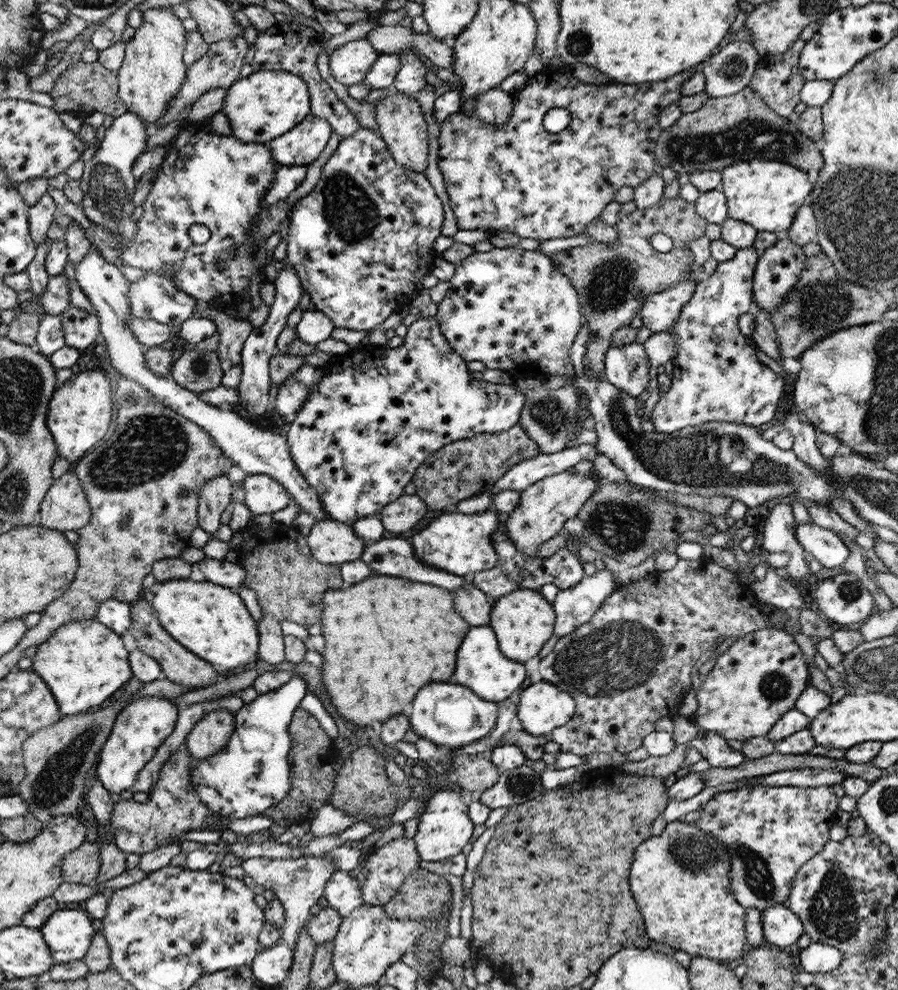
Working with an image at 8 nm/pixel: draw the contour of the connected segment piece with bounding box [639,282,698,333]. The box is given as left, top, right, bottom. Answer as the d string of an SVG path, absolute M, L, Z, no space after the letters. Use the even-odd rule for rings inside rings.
M679 282L666 291L648 294L639 312L643 325L652 333L670 330L672 324L676 324L676 318L680 316L680 308L690 302L697 284L697 282Z

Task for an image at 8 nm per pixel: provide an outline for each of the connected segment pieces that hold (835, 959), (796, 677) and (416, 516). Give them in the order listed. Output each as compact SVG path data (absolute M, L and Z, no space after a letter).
M812 941L806 948L800 950L800 965L798 971L806 973L826 973L836 970L842 964L843 952L834 946Z
M772 627L764 628L744 635L719 656L716 665L706 676L697 692L697 711L695 724L700 731L710 731L726 740L746 740L764 736L788 710L795 709L795 703L801 693L810 687L810 675L805 655L792 635Z
M403 493L400 498L386 504L378 516L387 534L397 536L400 532L414 530L428 511L427 504L418 495Z

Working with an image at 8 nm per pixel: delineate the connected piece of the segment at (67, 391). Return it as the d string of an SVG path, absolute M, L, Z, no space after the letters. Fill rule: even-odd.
M87 370L68 379L55 392L47 408L47 428L58 445L58 454L69 461L82 459L106 436L112 421L112 387L102 371Z

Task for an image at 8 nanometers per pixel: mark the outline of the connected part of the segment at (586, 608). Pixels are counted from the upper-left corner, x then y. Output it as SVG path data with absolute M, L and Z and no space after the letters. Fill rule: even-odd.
M606 567L597 570L595 575L585 575L570 589L560 589L552 602L556 613L553 634L559 640L568 637L569 633L575 632L580 625L592 619L598 607L616 589L614 575Z

